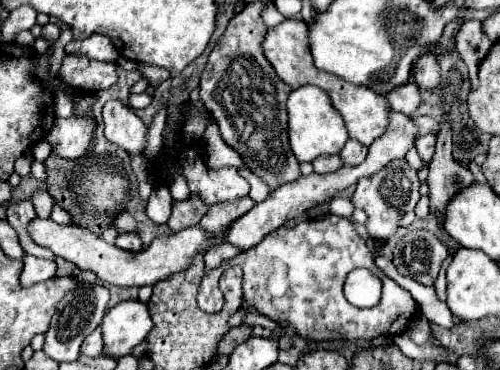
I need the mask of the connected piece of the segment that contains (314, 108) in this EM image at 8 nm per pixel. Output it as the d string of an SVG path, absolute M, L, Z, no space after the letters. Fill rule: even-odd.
M303 86L289 94L287 124L289 124L287 126L289 144L299 162L313 162L317 156L323 156L323 154L339 154L349 138L343 118L331 106L327 92L321 92L321 88L315 88L315 86Z

